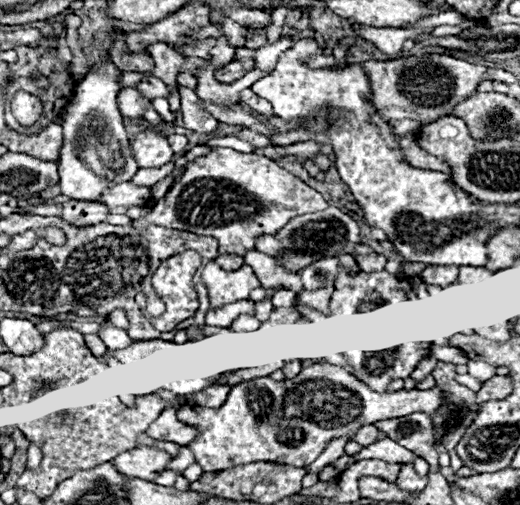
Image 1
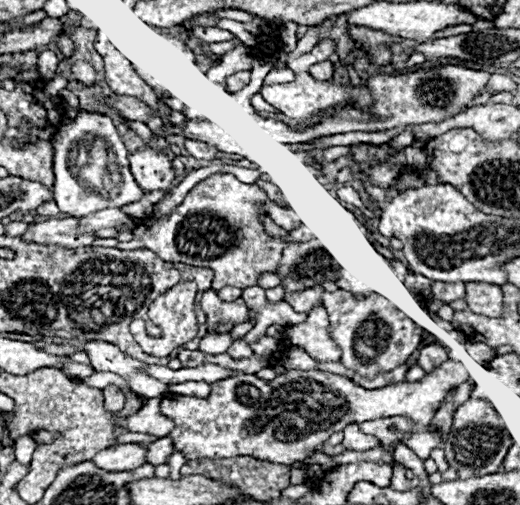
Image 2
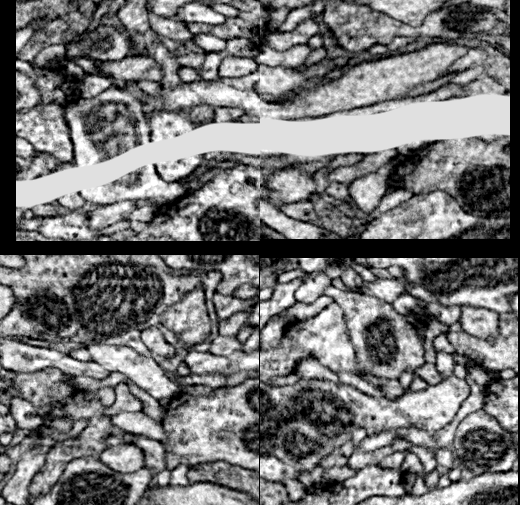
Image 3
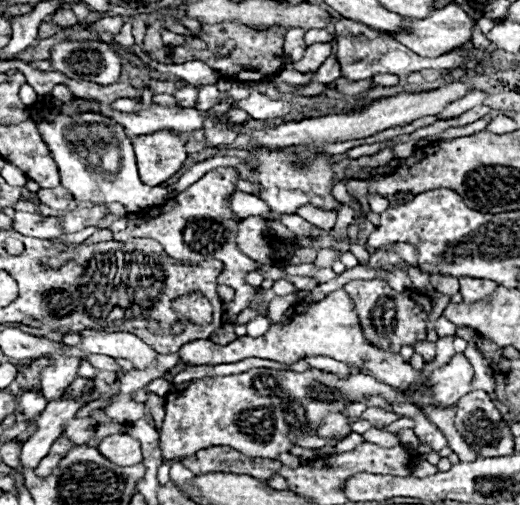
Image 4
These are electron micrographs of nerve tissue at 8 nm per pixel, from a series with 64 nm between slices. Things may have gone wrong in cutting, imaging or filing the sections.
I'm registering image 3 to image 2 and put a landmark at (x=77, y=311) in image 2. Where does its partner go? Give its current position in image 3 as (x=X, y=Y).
(x=86, y=315)

